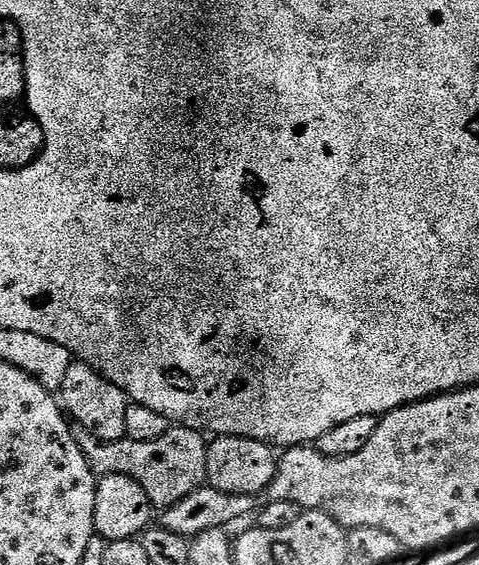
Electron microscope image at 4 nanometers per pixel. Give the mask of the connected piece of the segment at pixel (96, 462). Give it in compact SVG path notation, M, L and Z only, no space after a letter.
M171 427L167 435L151 439L151 443L128 439L117 442L99 441L92 433L81 431L77 433L77 441L81 444L81 450L85 452L85 458L94 473L114 473L135 479L149 496L149 504L157 511L164 511L179 504L183 498L202 488L207 481L205 472L209 446L206 438L196 429Z

